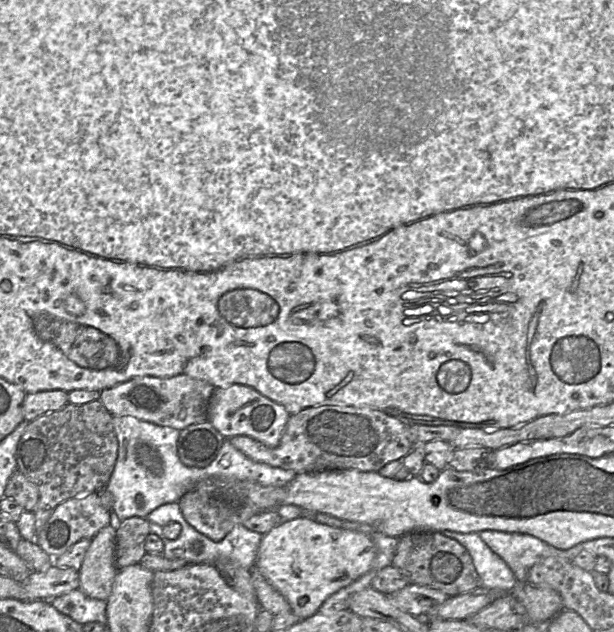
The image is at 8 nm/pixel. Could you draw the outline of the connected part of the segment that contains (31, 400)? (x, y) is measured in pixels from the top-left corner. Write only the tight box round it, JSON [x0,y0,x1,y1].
[23,390,68,422]

